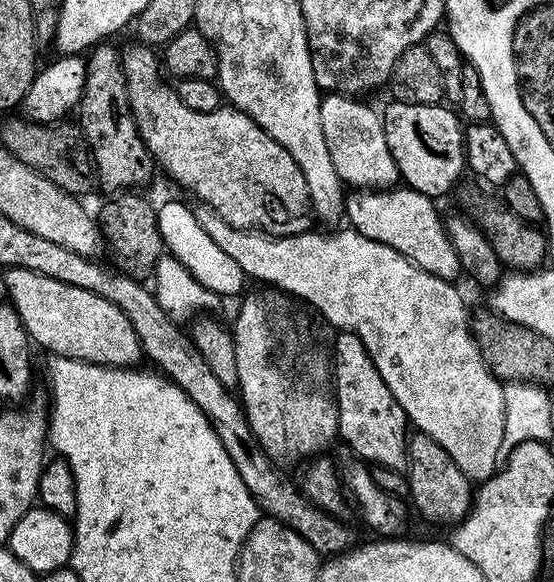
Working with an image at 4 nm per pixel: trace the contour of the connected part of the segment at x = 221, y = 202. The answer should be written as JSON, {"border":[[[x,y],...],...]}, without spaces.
{"border":[[[134,43],[129,45],[126,49],[120,50],[119,56],[121,59],[121,69],[125,72],[125,90],[129,96],[129,111],[137,121],[137,129],[141,132],[141,138],[145,140],[145,146],[153,154],[154,162],[158,166],[165,168],[165,173],[177,185],[182,185],[195,200],[204,208],[210,209],[219,219],[226,221],[231,227],[236,229],[251,229],[268,233],[274,237],[291,237],[294,233],[306,232],[307,225],[305,225],[305,216],[310,216],[311,210],[309,207],[309,192],[307,191],[307,183],[303,179],[303,171],[299,171],[299,163],[295,163],[295,159],[291,159],[291,155],[285,148],[275,139],[271,139],[271,135],[267,135],[267,131],[263,131],[261,125],[257,125],[250,119],[241,109],[234,109],[232,107],[222,107],[215,111],[195,111],[191,107],[187,107],[187,103],[183,103],[183,99],[179,99],[176,88],[172,84],[161,85],[161,73],[163,74],[162,66],[159,64],[159,57],[157,57],[152,48],[146,44]]]}

